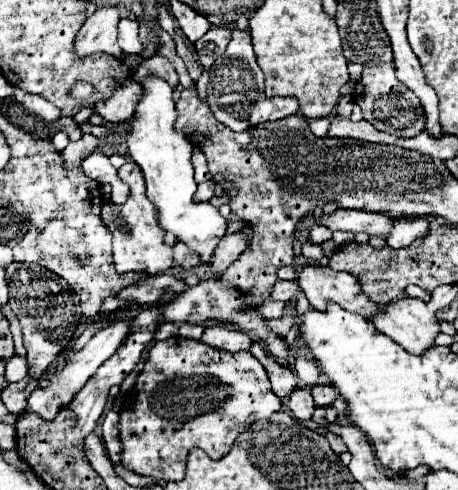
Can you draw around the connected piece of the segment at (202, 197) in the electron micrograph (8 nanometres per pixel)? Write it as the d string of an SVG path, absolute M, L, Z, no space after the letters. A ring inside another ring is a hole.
M203 181L203 183L199 183L199 187L197 187L197 191L195 191L193 201L195 201L195 203L211 201L211 197L215 195L213 191L215 191L215 181Z

